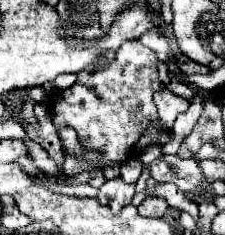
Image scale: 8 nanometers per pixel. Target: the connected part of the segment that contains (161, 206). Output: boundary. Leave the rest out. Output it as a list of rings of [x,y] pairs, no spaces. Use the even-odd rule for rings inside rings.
[[[147,197],[137,209],[139,209],[141,217],[155,217],[155,219],[159,219],[159,217],[165,215],[165,211],[169,209],[169,205],[161,197]]]

